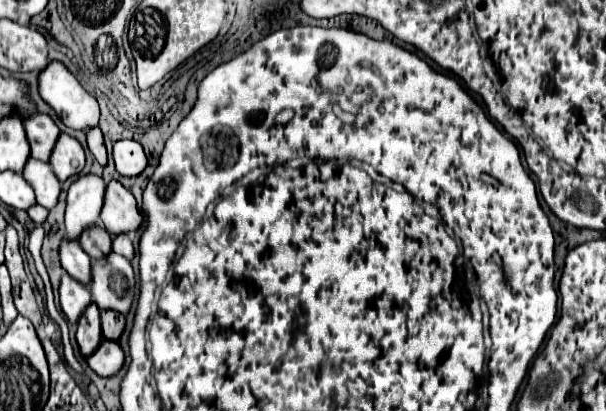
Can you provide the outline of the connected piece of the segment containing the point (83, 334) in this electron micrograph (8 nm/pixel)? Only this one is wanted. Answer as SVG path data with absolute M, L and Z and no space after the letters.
M89 303L83 315L77 321L77 343L81 347L83 357L87 357L101 343L101 323L99 323L99 307Z

